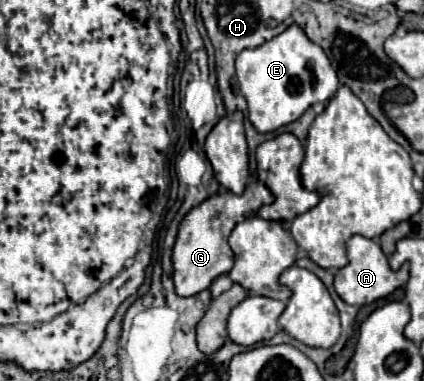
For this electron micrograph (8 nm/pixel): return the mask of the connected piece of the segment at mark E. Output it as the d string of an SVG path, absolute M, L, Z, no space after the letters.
M292 23L284 33L276 35L268 43L262 43L254 49L244 49L236 59L236 77L240 83L240 91L248 101L250 109L250 123L260 133L270 133L278 127L284 127L292 121L296 121L308 107L312 107L318 101L328 101L338 91L338 77L336 71L330 65L330 59L322 51L322 47L306 37L306 33Z

